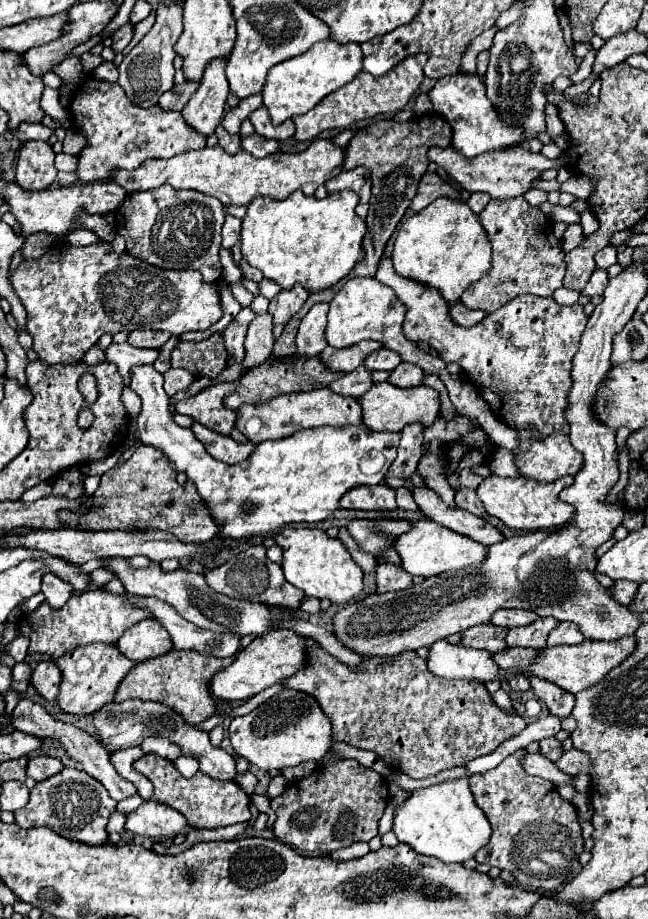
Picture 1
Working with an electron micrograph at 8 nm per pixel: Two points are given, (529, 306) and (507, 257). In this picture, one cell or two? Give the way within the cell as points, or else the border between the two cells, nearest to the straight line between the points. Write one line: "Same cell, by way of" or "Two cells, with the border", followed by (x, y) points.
Two cells, with the border (487, 314), (501, 309), (502, 305), (522, 295), (552, 296)

